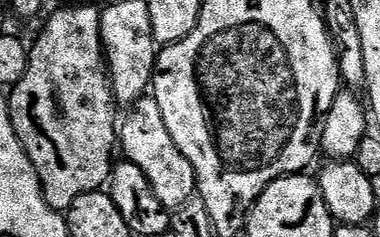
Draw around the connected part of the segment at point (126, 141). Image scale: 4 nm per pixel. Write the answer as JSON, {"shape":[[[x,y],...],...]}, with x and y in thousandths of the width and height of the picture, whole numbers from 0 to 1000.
{"shape":[[[411,414],[361,418],[339,468],[347,473],[329,502],[324,489],[311,536],[311,620],[326,633],[324,667],[384,730],[395,797],[405,797],[432,873],[461,882],[479,848],[500,848],[500,831],[518,819],[511,696],[500,696],[479,629],[458,612],[458,578],[447,578],[447,544],[437,544],[437,506],[426,494],[426,460],[416,460]]]}

